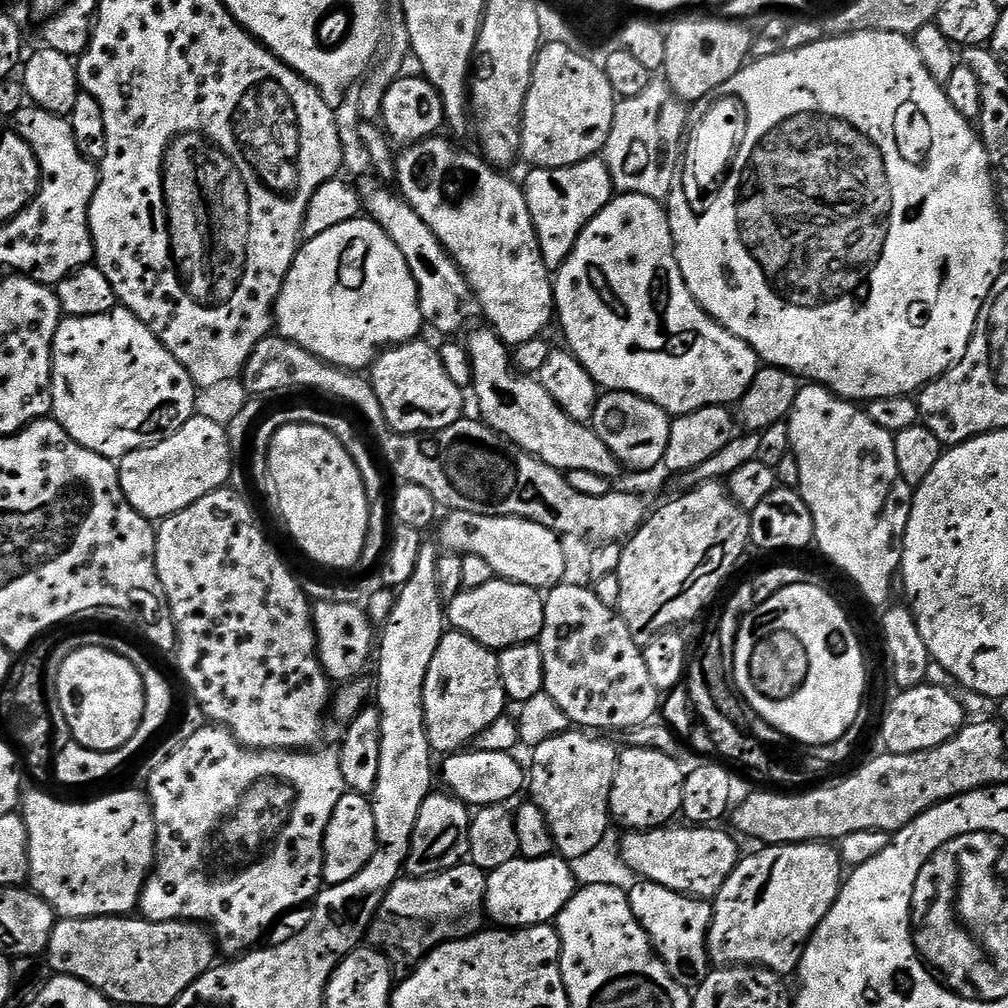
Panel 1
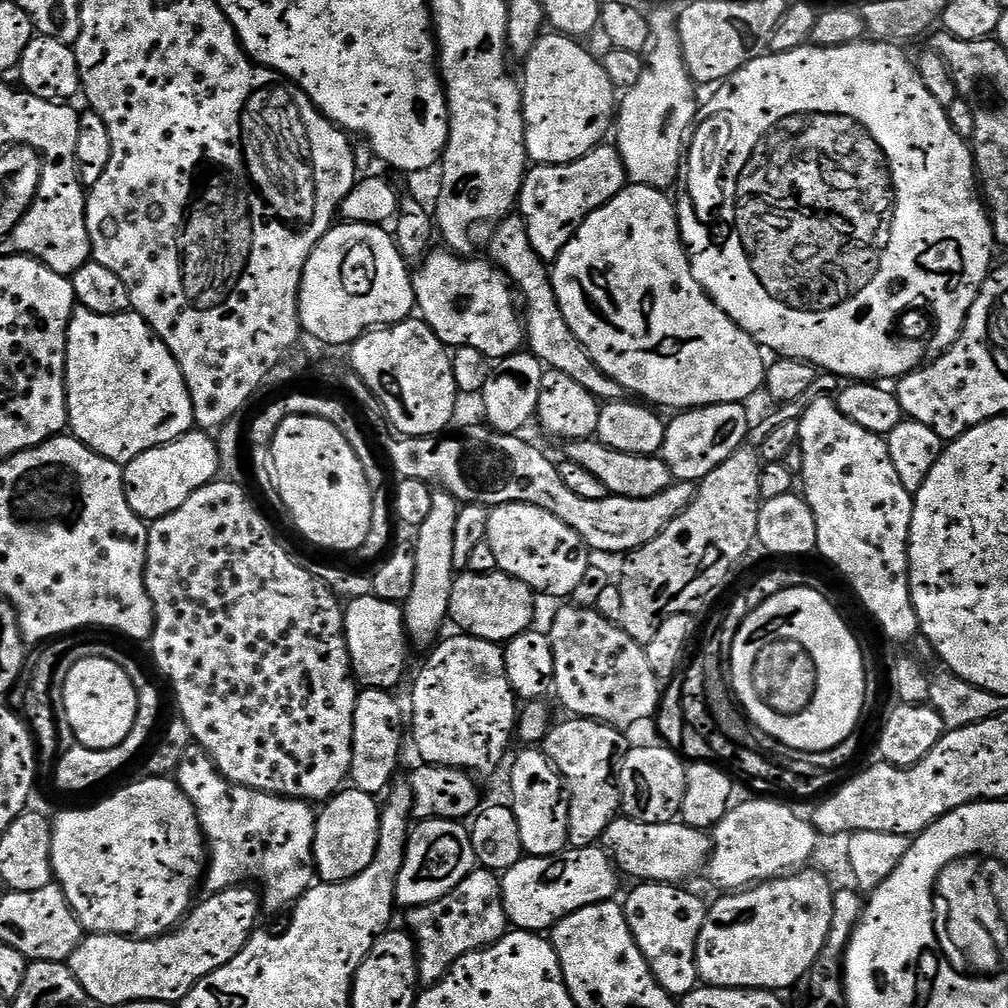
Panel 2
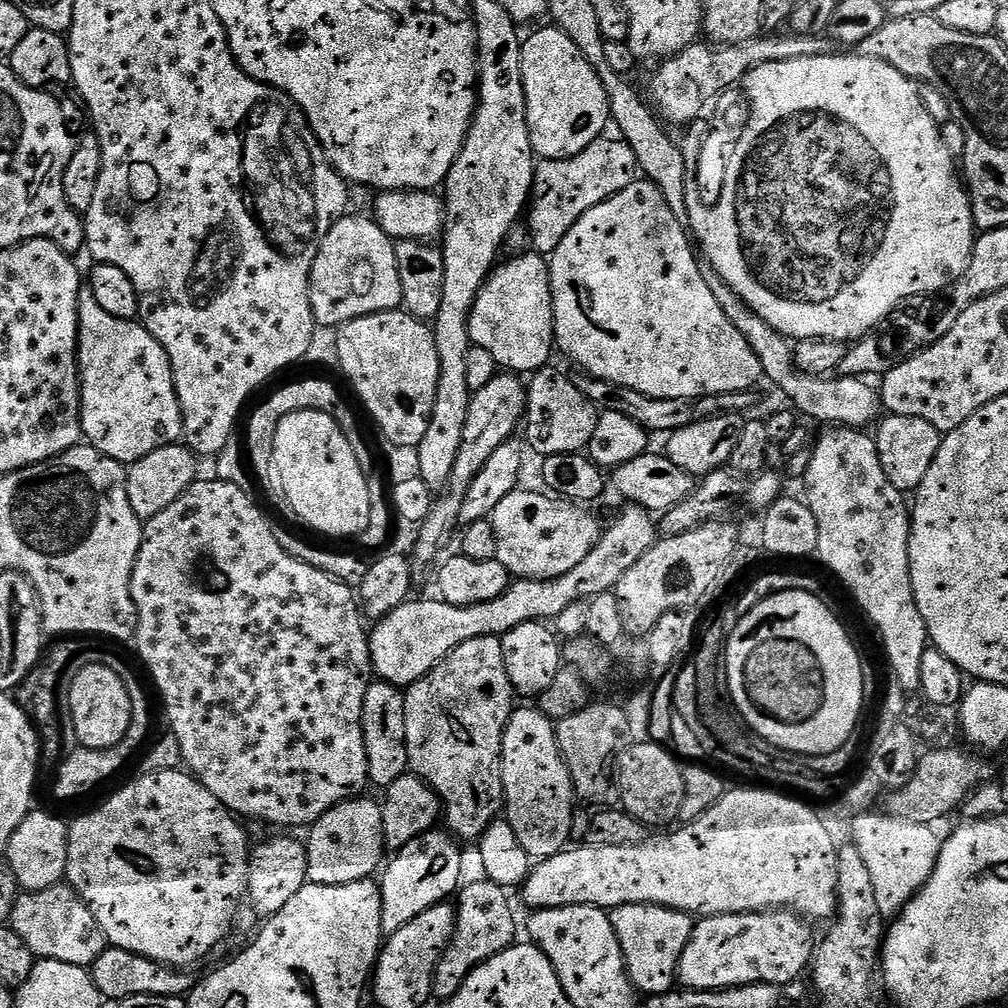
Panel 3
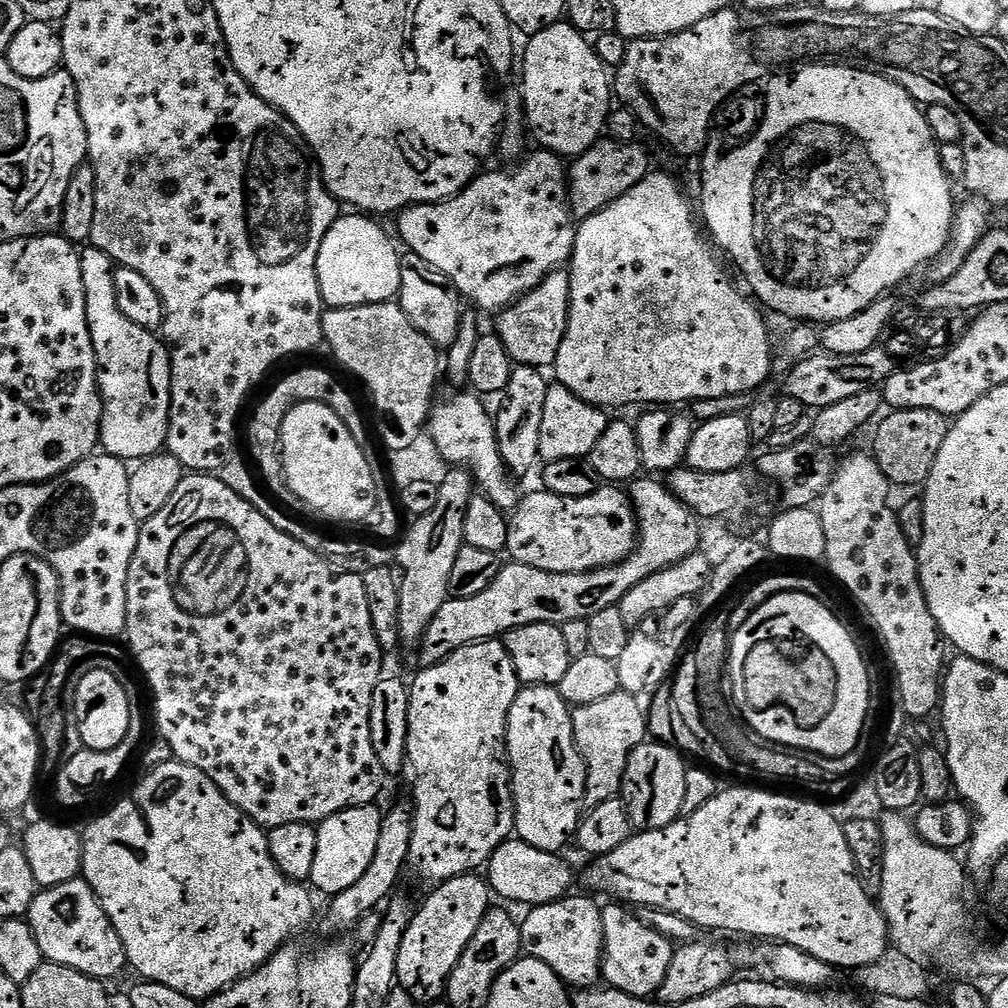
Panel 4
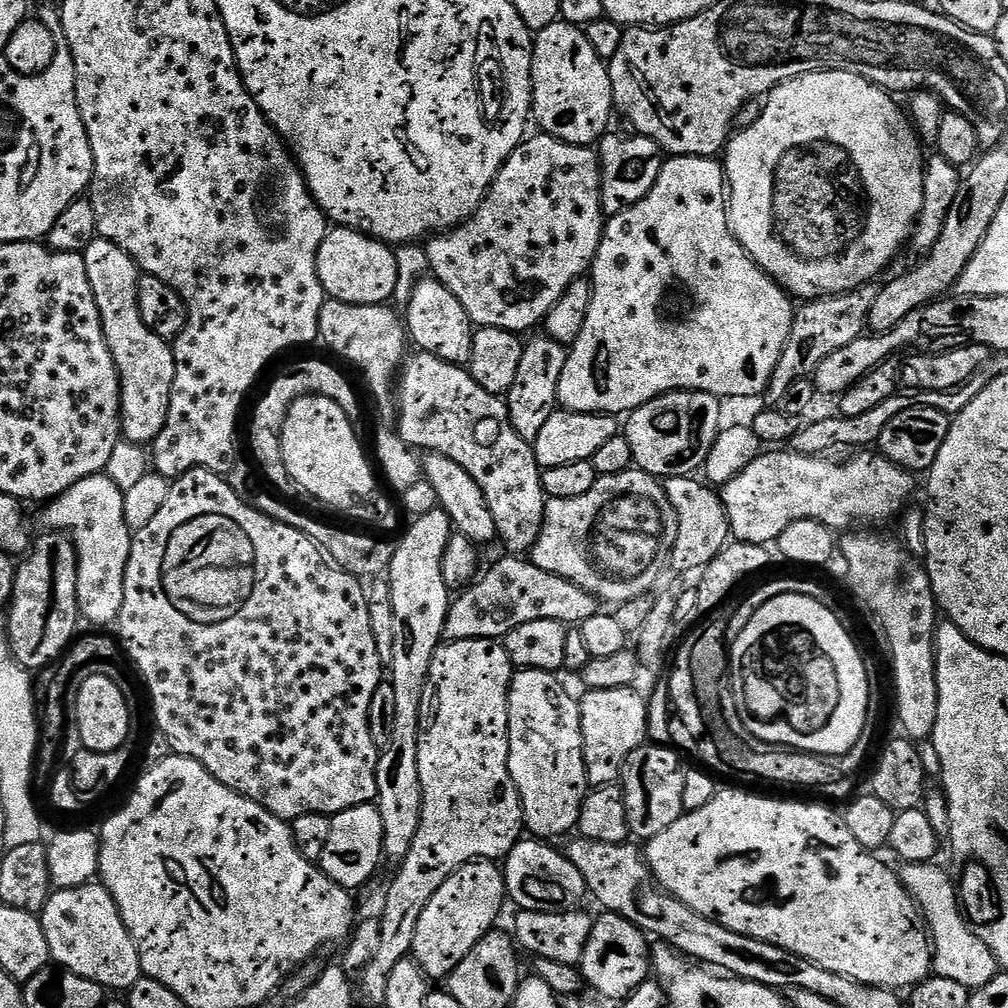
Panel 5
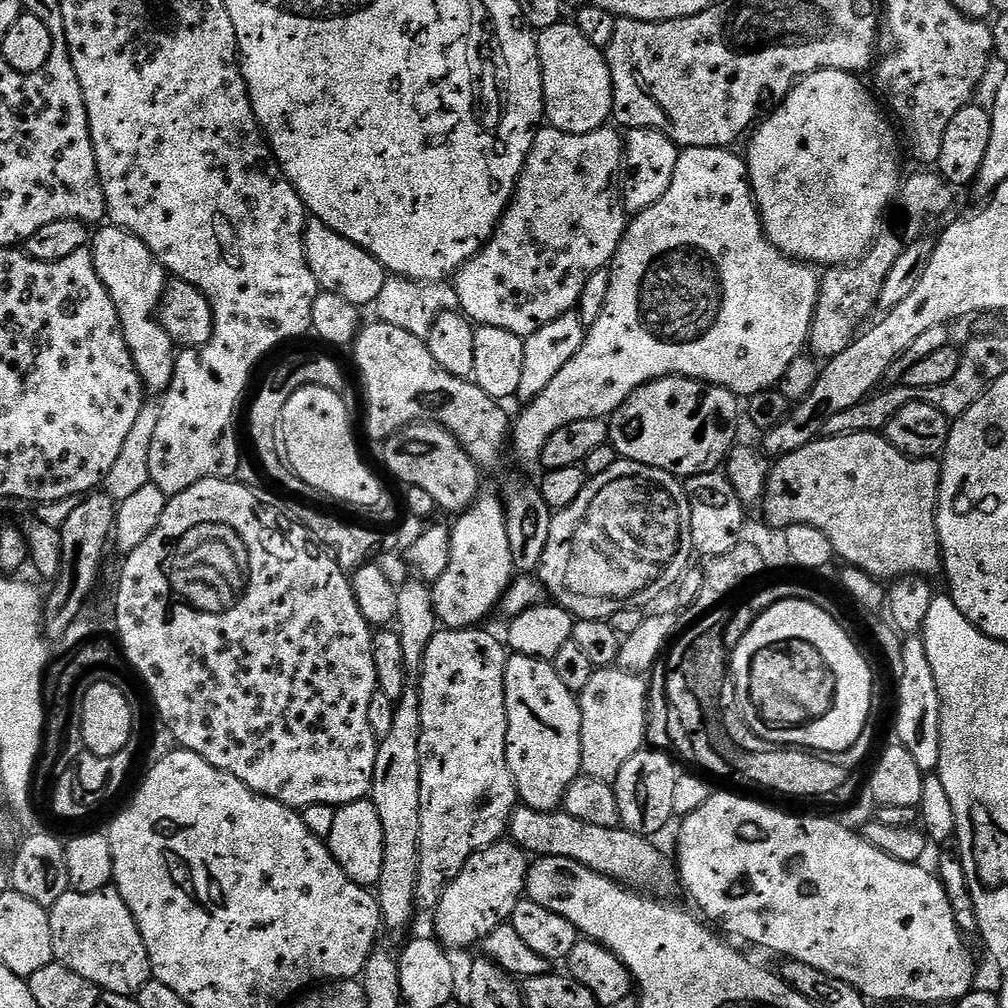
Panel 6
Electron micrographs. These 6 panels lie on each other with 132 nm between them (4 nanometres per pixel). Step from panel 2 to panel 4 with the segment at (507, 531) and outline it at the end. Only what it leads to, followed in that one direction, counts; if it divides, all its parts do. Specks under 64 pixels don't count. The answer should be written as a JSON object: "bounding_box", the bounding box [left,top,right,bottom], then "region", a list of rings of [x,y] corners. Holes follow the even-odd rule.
{"bounding_box":[507,486,638,574],"region":[[[601,486],[594,494],[586,498],[566,498],[553,492],[537,490],[523,497],[516,505],[508,521],[508,546],[507,555],[517,564],[534,566],[534,570],[546,570],[547,572],[557,572],[558,574],[574,574],[575,572],[593,572],[596,568],[609,568],[611,564],[620,564],[625,558],[636,549],[638,543],[638,521],[636,519],[636,509],[632,507],[632,501],[627,491],[616,486]]]}

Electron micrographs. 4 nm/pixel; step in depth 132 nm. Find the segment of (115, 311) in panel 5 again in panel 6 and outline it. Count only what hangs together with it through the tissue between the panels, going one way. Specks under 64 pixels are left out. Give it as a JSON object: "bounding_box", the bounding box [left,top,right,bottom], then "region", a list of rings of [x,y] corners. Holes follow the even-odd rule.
{"bounding_box":[90,227,178,394],"region":[[[97,227],[90,240],[94,270],[98,270],[98,278],[102,278],[102,286],[106,286],[118,310],[126,344],[132,352],[134,364],[145,389],[149,393],[163,394],[168,391],[174,378],[174,366],[178,355],[170,334],[166,334],[166,330],[157,319],[160,299],[170,279],[169,273],[164,271],[162,262],[158,262],[150,246],[146,246],[142,238],[130,234],[125,228],[104,227]]]}

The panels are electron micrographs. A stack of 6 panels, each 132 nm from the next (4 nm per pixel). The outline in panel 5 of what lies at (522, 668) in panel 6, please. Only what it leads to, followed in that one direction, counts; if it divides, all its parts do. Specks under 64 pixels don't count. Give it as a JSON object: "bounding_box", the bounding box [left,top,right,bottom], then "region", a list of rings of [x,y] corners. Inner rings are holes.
{"bounding_box":[508,669,590,842],"region":[[[519,669],[513,675],[512,684],[508,688],[508,765],[514,786],[520,795],[520,805],[524,811],[524,827],[533,837],[545,842],[556,842],[559,836],[564,836],[568,831],[573,831],[578,822],[578,814],[582,814],[582,802],[587,798],[590,791],[586,766],[584,765],[584,747],[582,746],[582,734],[580,733],[580,705],[577,697],[571,696],[566,689],[560,685],[559,675],[543,672],[542,670]]]}

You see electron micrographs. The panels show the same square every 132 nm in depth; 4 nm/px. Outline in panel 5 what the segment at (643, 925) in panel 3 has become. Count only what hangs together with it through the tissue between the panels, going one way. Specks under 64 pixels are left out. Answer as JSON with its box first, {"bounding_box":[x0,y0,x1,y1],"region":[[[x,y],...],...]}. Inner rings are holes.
{"bounding_box":[578,911,653,1002],"region":[[[601,911],[599,915],[592,921],[590,938],[578,967],[585,985],[593,988],[597,997],[605,996],[608,1000],[622,1002],[653,975],[653,949],[648,948],[649,937],[638,926],[634,926],[634,922],[613,912]]]}

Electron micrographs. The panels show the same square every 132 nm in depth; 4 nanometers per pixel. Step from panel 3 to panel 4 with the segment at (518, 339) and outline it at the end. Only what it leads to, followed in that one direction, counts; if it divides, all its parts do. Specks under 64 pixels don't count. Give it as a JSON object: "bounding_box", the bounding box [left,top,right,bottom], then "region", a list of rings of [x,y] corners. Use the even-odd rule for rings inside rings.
{"bounding_box":[495,271,572,370],"region":[[[567,271],[551,272],[536,289],[526,293],[521,300],[517,300],[495,317],[495,335],[499,336],[516,364],[541,370],[551,369],[555,365],[570,318],[571,281],[572,277]]]}

